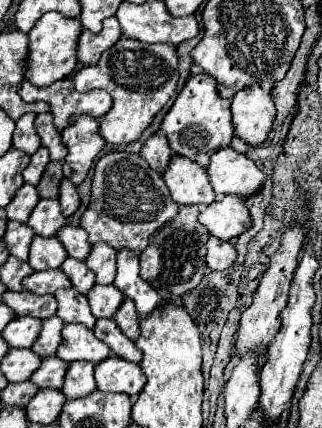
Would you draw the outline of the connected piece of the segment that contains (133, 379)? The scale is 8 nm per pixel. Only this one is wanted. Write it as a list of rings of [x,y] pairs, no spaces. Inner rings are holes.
[[[111,355],[107,357],[107,361],[101,361],[99,365],[95,365],[95,381],[97,381],[97,387],[105,393],[113,391],[113,393],[139,395],[139,389],[145,377],[139,363]]]

